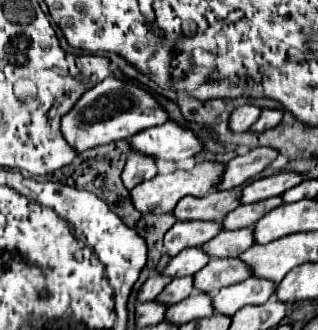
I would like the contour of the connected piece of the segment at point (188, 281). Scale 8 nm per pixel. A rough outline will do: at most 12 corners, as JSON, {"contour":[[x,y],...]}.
{"contour":[[175,278],[155,300],[165,306],[193,292],[193,278]]}

